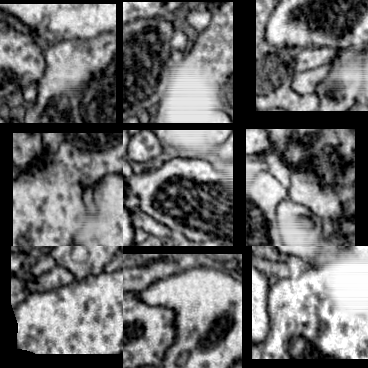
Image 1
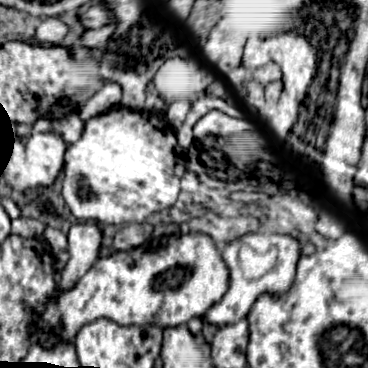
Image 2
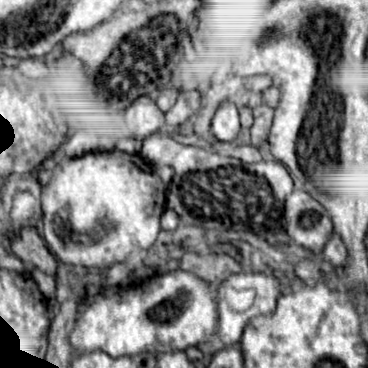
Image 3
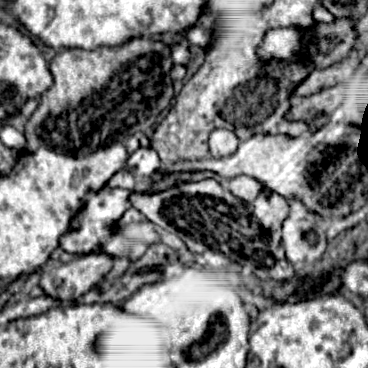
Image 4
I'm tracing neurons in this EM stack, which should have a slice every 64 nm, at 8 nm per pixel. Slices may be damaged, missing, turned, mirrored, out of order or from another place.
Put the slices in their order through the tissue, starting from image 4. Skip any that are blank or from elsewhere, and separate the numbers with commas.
4, 1, 2, 3

